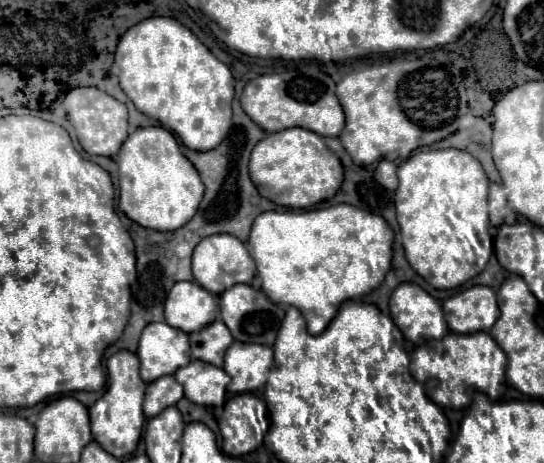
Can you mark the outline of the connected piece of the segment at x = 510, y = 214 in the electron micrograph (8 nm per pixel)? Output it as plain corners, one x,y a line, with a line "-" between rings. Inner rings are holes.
489,181
489,189
487,189
487,213
489,213
490,225
513,225
517,221
517,213
515,213
507,203
507,195
502,193
500,183

